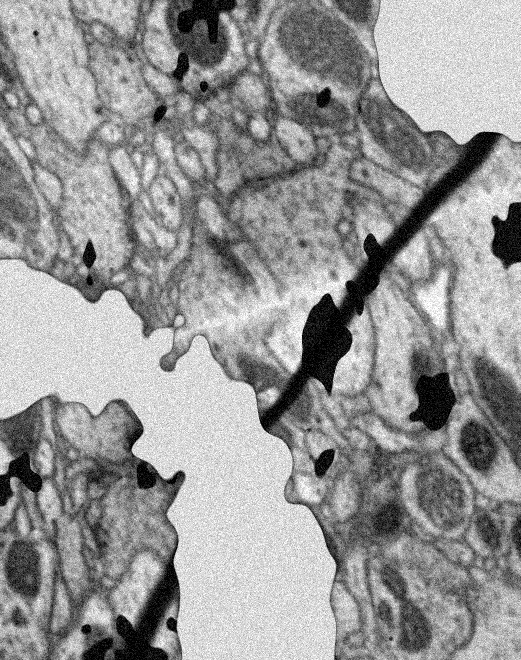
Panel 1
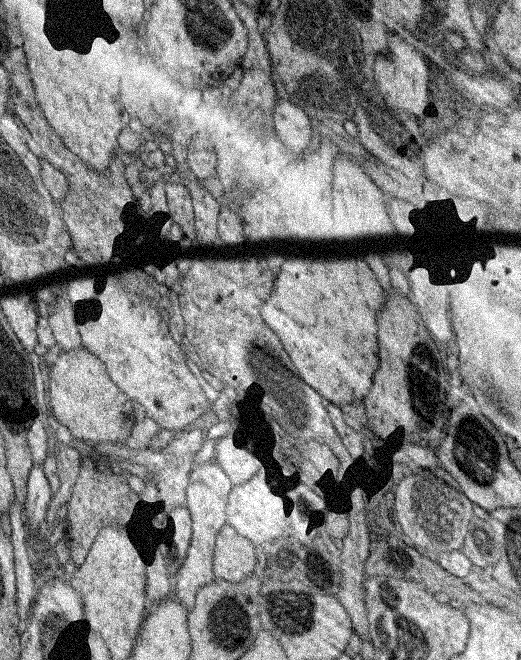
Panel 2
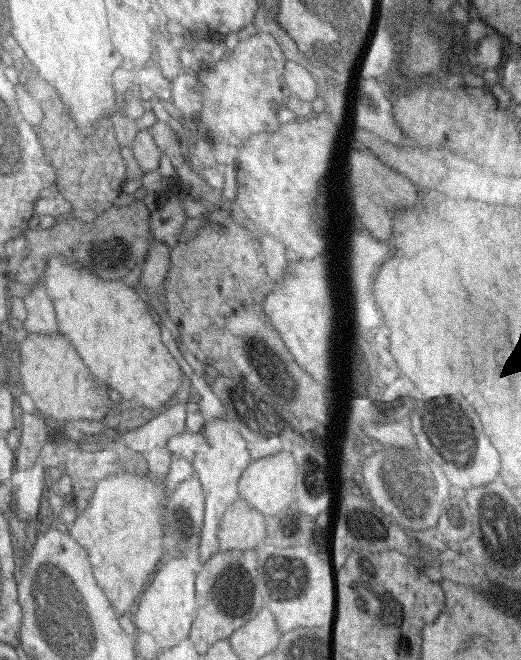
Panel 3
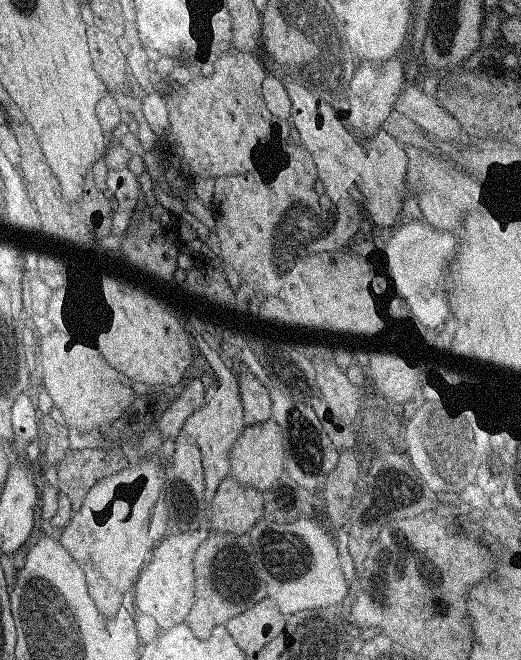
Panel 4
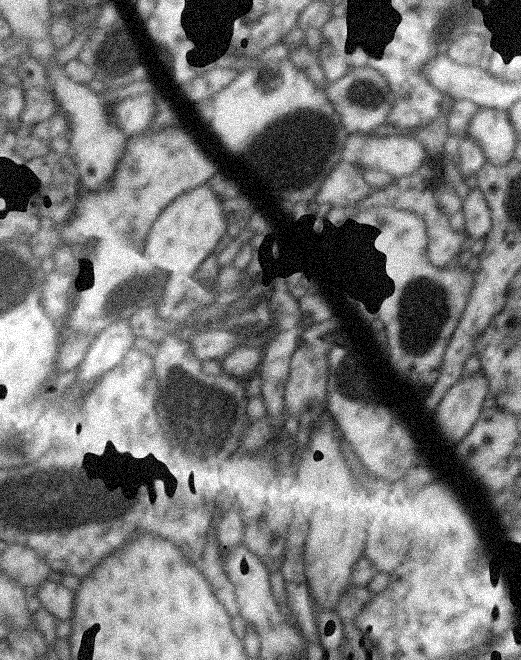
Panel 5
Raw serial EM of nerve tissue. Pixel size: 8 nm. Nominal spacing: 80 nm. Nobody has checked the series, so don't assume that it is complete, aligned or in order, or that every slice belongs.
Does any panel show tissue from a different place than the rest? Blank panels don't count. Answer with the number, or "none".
5

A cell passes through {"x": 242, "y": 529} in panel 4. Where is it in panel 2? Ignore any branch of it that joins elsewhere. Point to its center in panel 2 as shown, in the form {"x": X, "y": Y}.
{"x": 234, "y": 557}

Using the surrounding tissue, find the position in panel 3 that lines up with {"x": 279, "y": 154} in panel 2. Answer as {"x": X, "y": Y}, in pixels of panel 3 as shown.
{"x": 292, "y": 107}

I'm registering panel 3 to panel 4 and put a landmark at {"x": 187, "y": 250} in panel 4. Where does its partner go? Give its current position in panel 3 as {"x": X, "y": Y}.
{"x": 205, "y": 212}

